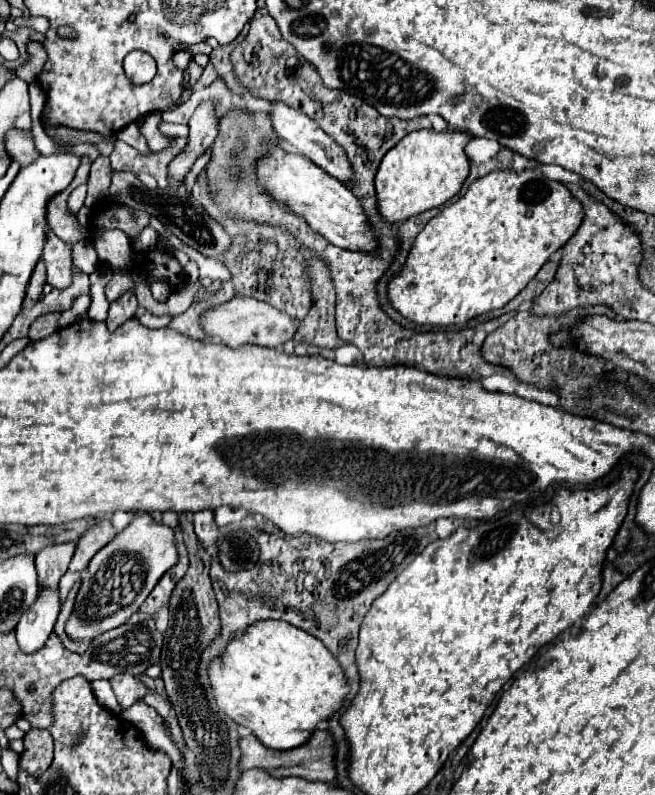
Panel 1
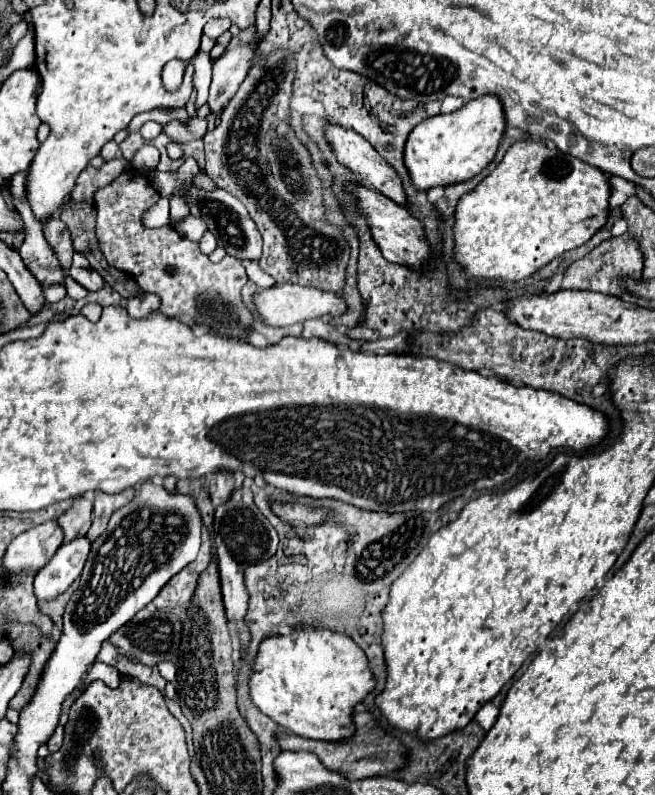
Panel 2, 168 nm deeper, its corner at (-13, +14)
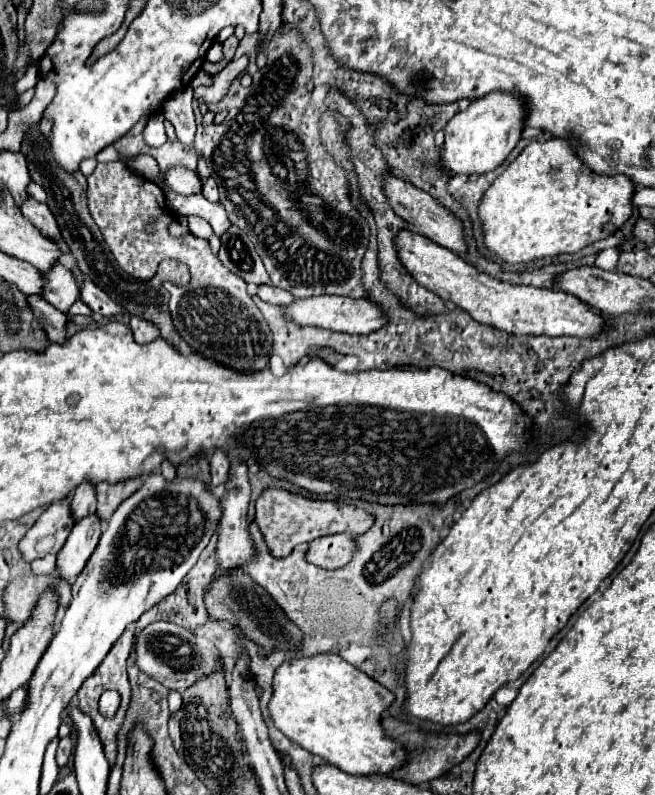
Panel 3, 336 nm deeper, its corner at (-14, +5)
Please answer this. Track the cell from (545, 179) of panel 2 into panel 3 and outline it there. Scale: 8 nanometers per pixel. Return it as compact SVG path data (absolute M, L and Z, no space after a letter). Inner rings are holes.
M562 138L534 140L522 154L494 180L494 184L484 192L478 206L478 216L482 222L484 246L500 256L508 264L524 264L540 258L550 258L556 254L574 254L582 248L594 244L596 240L614 234L632 214L630 198L634 194L634 184L626 176L600 176L584 166L574 150Z

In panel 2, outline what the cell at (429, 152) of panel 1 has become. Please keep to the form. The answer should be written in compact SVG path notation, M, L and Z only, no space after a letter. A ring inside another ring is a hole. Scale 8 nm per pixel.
M479 97L475 101L467 101L461 109L449 113L449 115L435 115L419 123L405 145L405 165L411 173L413 185L417 189L431 189L437 185L453 185L461 181L473 179L477 173L481 173L495 157L497 147L501 143L505 131L505 121L503 121L503 107L499 105L499 97Z

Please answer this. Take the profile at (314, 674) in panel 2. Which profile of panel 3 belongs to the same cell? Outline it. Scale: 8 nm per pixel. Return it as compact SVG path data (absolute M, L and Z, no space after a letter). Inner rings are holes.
M316 654L310 658L292 658L282 662L272 680L272 698L268 702L270 716L278 730L282 730L292 742L304 750L322 756L328 764L338 766L340 770L356 776L366 774L390 774L406 762L406 750L384 736L380 726L380 714L392 704L394 694L378 684L374 678L362 670L348 664L340 654Z

